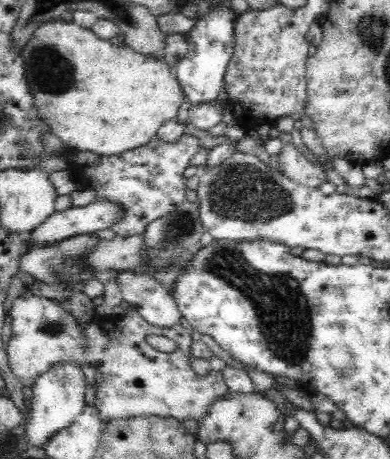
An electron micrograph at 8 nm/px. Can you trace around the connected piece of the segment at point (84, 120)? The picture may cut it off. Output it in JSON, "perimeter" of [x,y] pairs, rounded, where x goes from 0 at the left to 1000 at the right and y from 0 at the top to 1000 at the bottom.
{"perimeter":[[[146,39],[97,59],[54,115],[64,168],[79,196],[92,253],[141,296],[177,318],[185,331],[305,338],[367,318],[400,298],[408,277],[428,259],[451,259],[454,240],[472,218],[446,150],[392,122],[372,122],[323,100],[292,102],[256,85],[231,63]]]}

